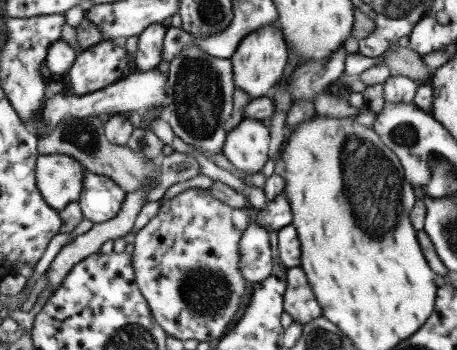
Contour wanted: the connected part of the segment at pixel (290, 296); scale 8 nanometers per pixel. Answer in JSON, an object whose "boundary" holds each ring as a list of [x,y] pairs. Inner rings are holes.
{"boundary":[[[299,266],[287,267],[285,279],[282,307],[292,322],[303,326],[314,318],[322,317],[322,310],[314,299],[304,271]]]}

